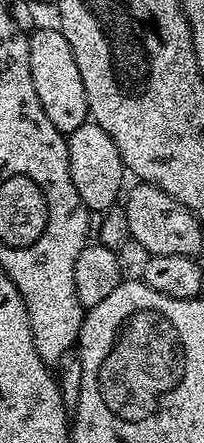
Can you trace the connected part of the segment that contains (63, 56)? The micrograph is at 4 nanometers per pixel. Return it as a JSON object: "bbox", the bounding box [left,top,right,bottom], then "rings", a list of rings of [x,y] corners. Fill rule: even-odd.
{"bbox":[29,28,90,135],"rings":[[[61,28],[37,29],[29,34],[32,87],[36,87],[36,95],[40,95],[40,107],[44,107],[44,115],[52,119],[63,135],[68,135],[88,120],[90,108],[84,91],[84,79],[80,79],[76,55],[72,55],[72,47],[68,47],[68,39],[64,39]]]}

